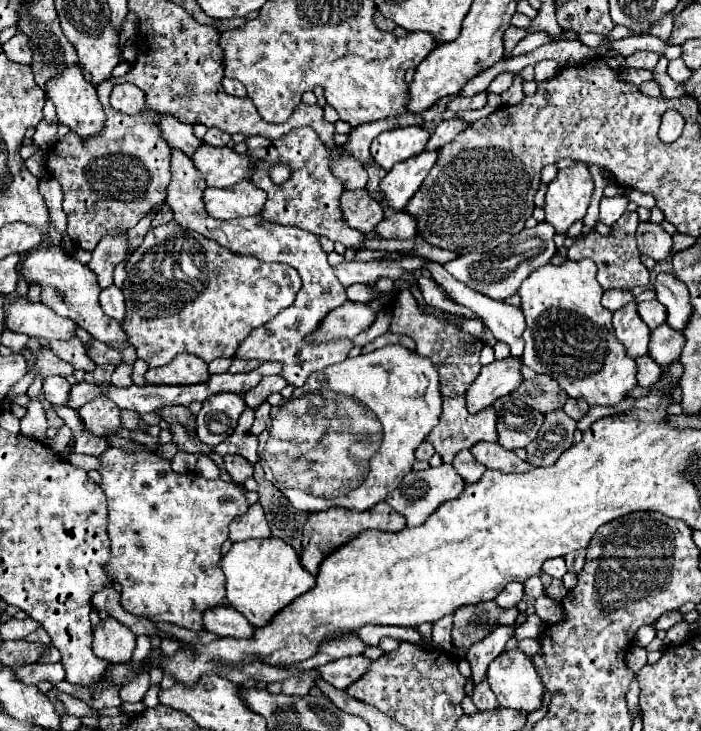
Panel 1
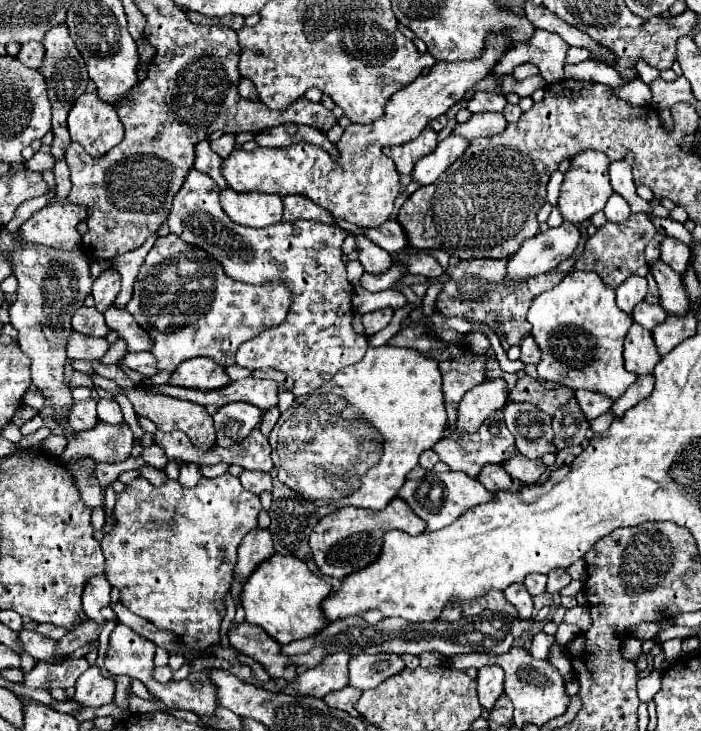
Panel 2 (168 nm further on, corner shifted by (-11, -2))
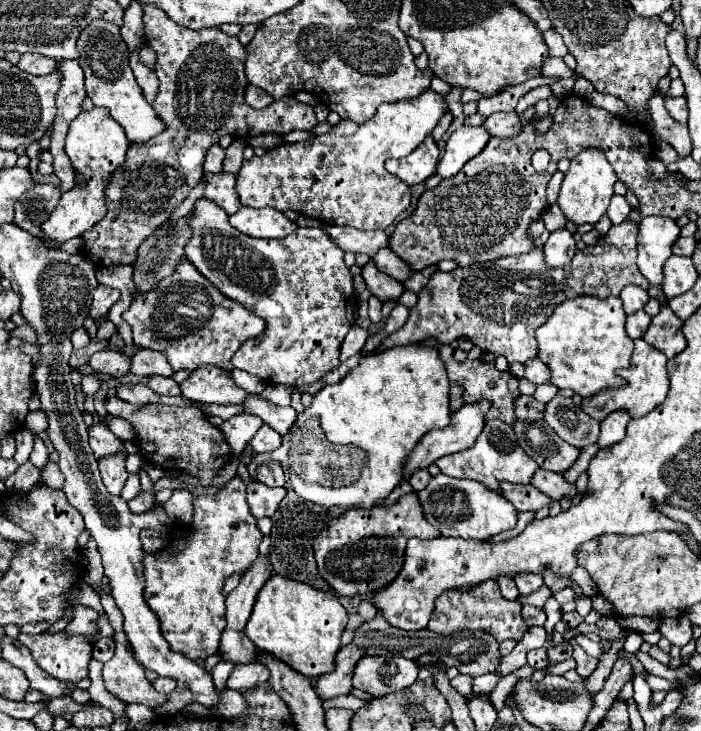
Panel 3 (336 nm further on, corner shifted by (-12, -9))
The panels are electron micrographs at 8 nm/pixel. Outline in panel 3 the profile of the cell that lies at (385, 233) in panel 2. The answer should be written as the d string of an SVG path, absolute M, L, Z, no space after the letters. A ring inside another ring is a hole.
M326 227L328 235L334 237L334 241L340 245L344 251L352 253L366 253L374 257L380 249L388 247L390 237L384 231L360 231L352 227Z

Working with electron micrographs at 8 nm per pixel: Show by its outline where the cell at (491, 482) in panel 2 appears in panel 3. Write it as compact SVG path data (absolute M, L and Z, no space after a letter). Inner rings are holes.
M502 481L500 489L502 489L502 495L516 507L516 511L538 511L552 501L532 485L514 485L514 483Z

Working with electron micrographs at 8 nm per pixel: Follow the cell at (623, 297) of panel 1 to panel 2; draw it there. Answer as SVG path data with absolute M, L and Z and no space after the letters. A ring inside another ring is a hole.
M631 276L617 288L617 306L627 314L631 314L633 308L639 302L643 302L645 294L647 294L647 280L641 276Z

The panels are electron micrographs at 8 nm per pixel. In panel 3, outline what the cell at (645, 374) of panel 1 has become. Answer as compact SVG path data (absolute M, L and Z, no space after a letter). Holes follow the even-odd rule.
M614 411L610 413L600 425L602 425L602 431L600 431L600 437L598 437L598 445L600 447L610 447L614 443L618 443L624 435L626 435L626 425L632 417L628 417L626 411Z

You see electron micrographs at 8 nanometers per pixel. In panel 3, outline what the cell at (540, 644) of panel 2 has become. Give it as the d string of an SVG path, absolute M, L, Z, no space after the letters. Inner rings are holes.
M488 673L488 675L480 675L474 679L474 693L490 693L494 689L494 685L500 681L500 673Z

